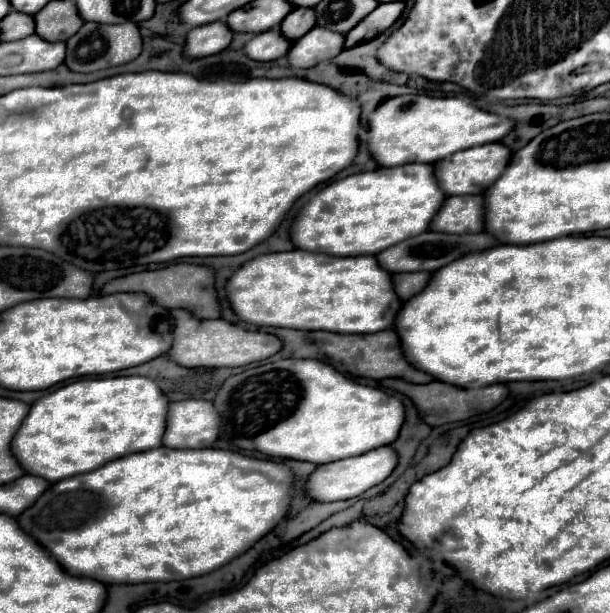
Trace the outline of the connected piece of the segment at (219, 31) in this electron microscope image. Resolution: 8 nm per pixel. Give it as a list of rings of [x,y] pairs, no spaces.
[[[214,21],[194,27],[186,35],[184,55],[188,57],[208,57],[224,51],[232,43],[234,31],[230,31],[226,21]]]

